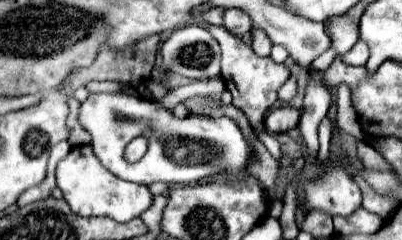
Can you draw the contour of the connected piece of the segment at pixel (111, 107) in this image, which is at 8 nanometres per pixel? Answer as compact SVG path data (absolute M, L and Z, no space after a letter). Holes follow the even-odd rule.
M94 93L90 95L82 107L80 107L80 123L82 127L92 135L92 149L96 153L96 157L102 161L102 165L112 171L114 175L118 175L120 179L126 181L134 181L134 183L144 183L150 185L154 181L168 181L168 183L182 183L182 185L196 185L202 179L208 179L212 175L218 173L226 173L230 177L236 177L240 173L248 171L248 165L256 161L254 157L254 147L250 145L250 141L244 137L242 129L238 127L236 121L232 121L230 117L218 117L218 119L210 119L210 117L200 117L200 115L192 115L192 117L184 117L184 119L176 119L172 115L172 111L160 109L154 103L146 101L146 99L138 99L134 95L124 95L124 93ZM138 135L148 137L148 153L136 161L130 163L124 159L124 149L126 145L136 139Z

